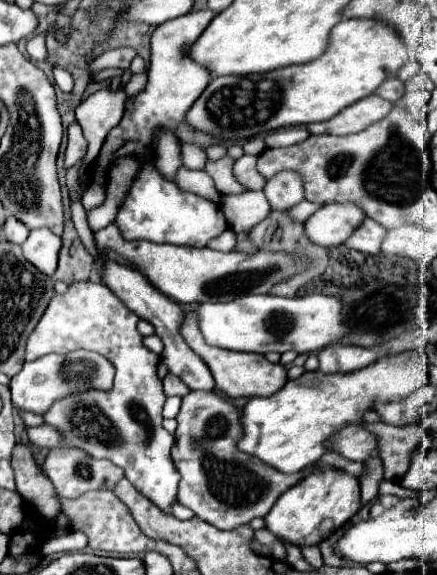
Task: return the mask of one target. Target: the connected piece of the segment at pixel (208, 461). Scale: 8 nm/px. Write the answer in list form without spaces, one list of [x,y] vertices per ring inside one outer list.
[[[189,392],[189,396],[183,398],[181,410],[177,414],[177,430],[175,430],[175,444],[171,448],[171,458],[175,468],[181,474],[179,490],[177,490],[177,500],[191,508],[195,516],[201,520],[221,528],[237,528],[239,524],[251,522],[255,516],[265,516],[275,500],[295,486],[303,474],[293,474],[293,476],[279,476],[279,472],[273,472],[267,464],[261,464],[255,456],[245,456],[243,452],[237,450],[237,440],[241,438],[241,424],[239,424],[239,410],[227,400],[217,396],[215,392]]]

